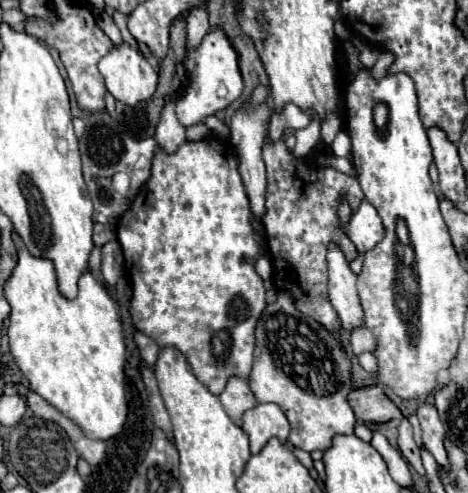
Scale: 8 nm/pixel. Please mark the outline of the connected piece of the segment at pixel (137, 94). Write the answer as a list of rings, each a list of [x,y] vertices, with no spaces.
[[[128,42],[116,44],[100,62],[98,70],[106,82],[110,94],[122,104],[136,106],[148,100],[158,84],[158,74]]]

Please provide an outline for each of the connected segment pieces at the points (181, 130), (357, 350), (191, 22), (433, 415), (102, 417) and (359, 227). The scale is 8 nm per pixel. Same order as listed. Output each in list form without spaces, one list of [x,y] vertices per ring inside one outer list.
[[[174,100],[166,102],[160,122],[156,126],[156,134],[154,134],[156,142],[160,148],[164,148],[166,152],[174,152],[182,142],[186,142],[186,128],[180,126],[176,112],[174,112]]]
[[[358,328],[352,332],[352,350],[358,356],[362,352],[373,353],[376,350],[376,338],[368,328]]]
[[[204,4],[194,6],[186,18],[188,22],[188,36],[186,36],[186,46],[198,46],[200,40],[204,38],[204,34],[208,32],[210,24],[208,24],[208,8]]]
[[[422,402],[416,410],[416,416],[420,420],[420,428],[422,428],[422,442],[424,446],[434,454],[436,462],[444,468],[448,468],[448,458],[446,458],[446,450],[444,450],[444,426],[438,418],[438,412],[432,404]]]
[[[12,234],[14,246],[18,250],[16,266],[10,278],[4,284],[4,298],[10,304],[10,324],[8,324],[8,342],[10,352],[20,368],[20,372],[28,378],[30,390],[38,392],[44,400],[56,406],[64,416],[72,418],[88,438],[108,440],[124,428],[128,404],[124,398],[124,334],[116,304],[104,290],[102,282],[96,280],[90,272],[84,272],[78,282],[78,296],[74,300],[64,298],[58,290],[56,272],[48,258],[32,258],[20,236]]]
[[[366,200],[360,204],[360,208],[352,214],[350,226],[348,226],[348,236],[356,244],[358,252],[368,252],[372,246],[376,246],[384,238],[384,226],[382,220],[372,204]]]

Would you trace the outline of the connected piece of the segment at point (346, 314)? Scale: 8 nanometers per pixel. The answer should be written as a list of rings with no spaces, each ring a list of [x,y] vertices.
[[[330,244],[328,248],[328,294],[334,310],[338,312],[338,318],[342,322],[342,328],[352,332],[352,326],[364,324],[364,310],[360,306],[358,290],[356,290],[356,276],[350,270],[350,264],[346,262],[342,250],[336,244]]]

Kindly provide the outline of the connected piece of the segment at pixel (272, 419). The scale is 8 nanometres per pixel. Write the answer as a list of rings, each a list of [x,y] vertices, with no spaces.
[[[256,404],[256,408],[246,410],[242,416],[242,428],[250,436],[252,454],[256,454],[272,436],[286,442],[290,430],[282,408],[276,404]]]

